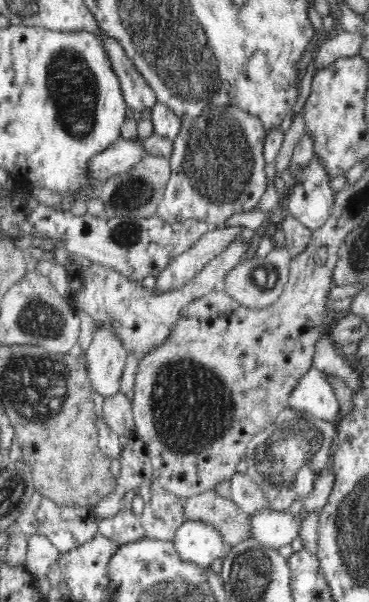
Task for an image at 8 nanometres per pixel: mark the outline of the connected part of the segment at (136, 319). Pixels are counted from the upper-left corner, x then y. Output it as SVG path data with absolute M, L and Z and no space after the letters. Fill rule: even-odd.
M234 240L223 250L223 253L211 259L201 271L198 271L184 287L168 292L145 288L139 280L127 279L113 268L91 264L85 272L81 271L83 285L72 294L73 310L90 315L96 327L107 323L112 325L116 338L125 349L128 352L132 351L140 359L168 339L181 311L203 295L221 287L227 271L244 259L249 244L251 242L245 244Z

